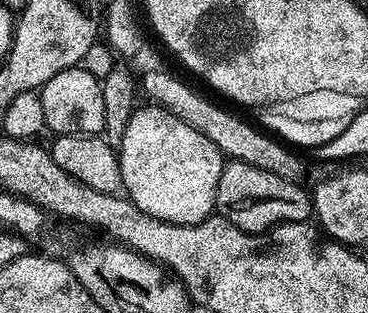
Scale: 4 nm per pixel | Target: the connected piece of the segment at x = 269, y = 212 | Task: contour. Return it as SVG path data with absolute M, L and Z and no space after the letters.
M234 161L224 162L221 181L217 181L217 197L215 198L215 211L223 215L243 231L262 233L279 226L280 223L305 223L313 215L313 199L299 188L298 182L277 177L274 173L266 172L265 169L255 168L248 163L236 163Z

